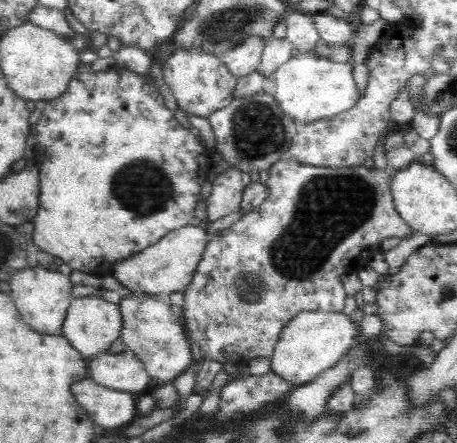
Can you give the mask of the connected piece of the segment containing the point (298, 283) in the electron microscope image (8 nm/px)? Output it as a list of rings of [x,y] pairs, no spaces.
[[[288,156],[283,160],[274,162],[268,170],[270,171],[267,180],[268,187],[270,187],[268,196],[260,204],[257,204],[251,212],[242,214],[241,218],[230,228],[224,228],[224,230],[216,232],[214,236],[209,236],[202,258],[194,271],[193,279],[182,291],[184,304],[182,304],[181,309],[184,326],[188,330],[188,336],[196,342],[198,350],[202,352],[203,358],[206,360],[214,360],[214,362],[220,362],[220,364],[232,360],[236,364],[245,365],[245,363],[255,358],[268,358],[272,354],[272,349],[278,340],[281,328],[294,314],[310,309],[314,311],[342,311],[345,307],[346,292],[340,277],[344,274],[350,274],[353,271],[353,266],[360,266],[366,260],[366,256],[372,255],[377,250],[382,240],[392,237],[399,239],[410,238],[416,232],[398,216],[393,207],[390,178],[384,178],[384,174],[388,176],[391,175],[391,172],[386,170],[365,170],[363,166],[356,168],[314,167],[295,162]]]

